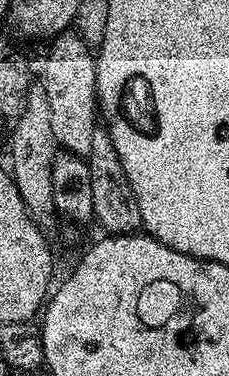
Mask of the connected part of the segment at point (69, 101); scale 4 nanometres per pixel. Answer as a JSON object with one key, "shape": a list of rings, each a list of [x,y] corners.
{"shape":[[[78,31],[63,32],[52,42],[51,49],[47,52],[41,77],[45,98],[49,98],[49,114],[53,114],[56,145],[64,152],[84,158],[90,154],[97,127],[95,57],[92,45],[84,41]]]}

